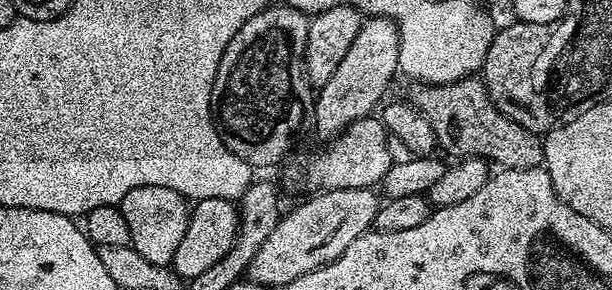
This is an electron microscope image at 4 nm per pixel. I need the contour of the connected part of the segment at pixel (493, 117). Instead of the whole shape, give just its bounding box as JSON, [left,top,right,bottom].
[412,75,543,169]

